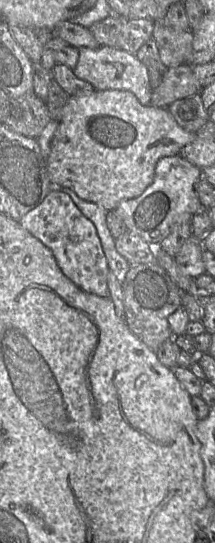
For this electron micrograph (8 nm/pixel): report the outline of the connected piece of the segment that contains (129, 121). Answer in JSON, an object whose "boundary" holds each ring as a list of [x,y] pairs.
{"boundary":[[[94,90],[87,95],[70,96],[62,109],[46,162],[47,173],[55,188],[69,188],[83,200],[114,211],[121,201],[140,196],[152,184],[159,159],[178,155],[194,139],[195,133],[179,126],[165,107],[142,105],[127,90]]]}

